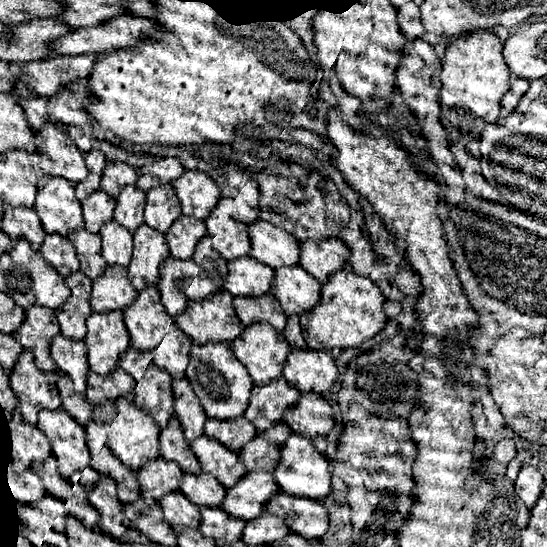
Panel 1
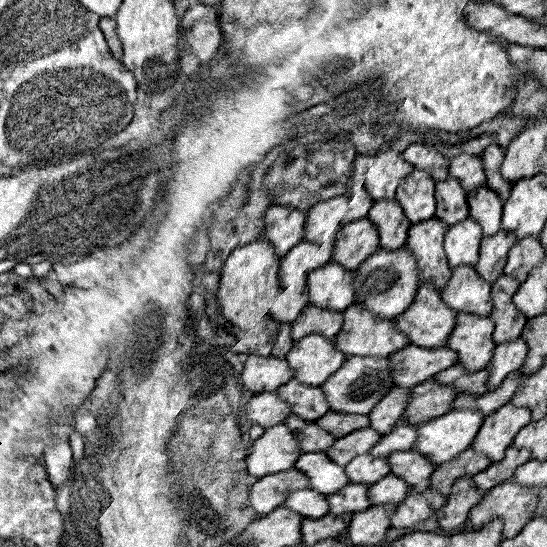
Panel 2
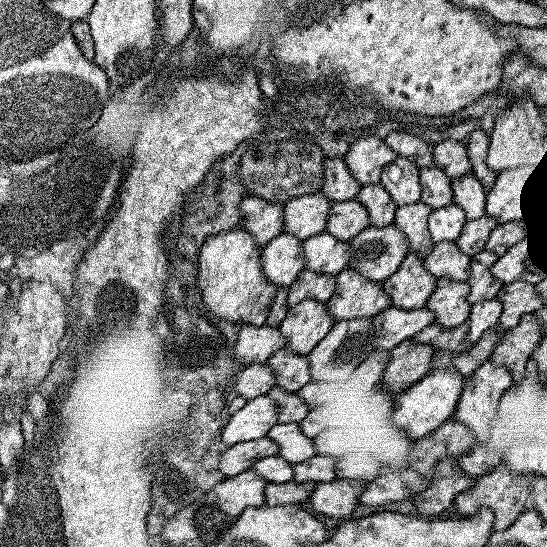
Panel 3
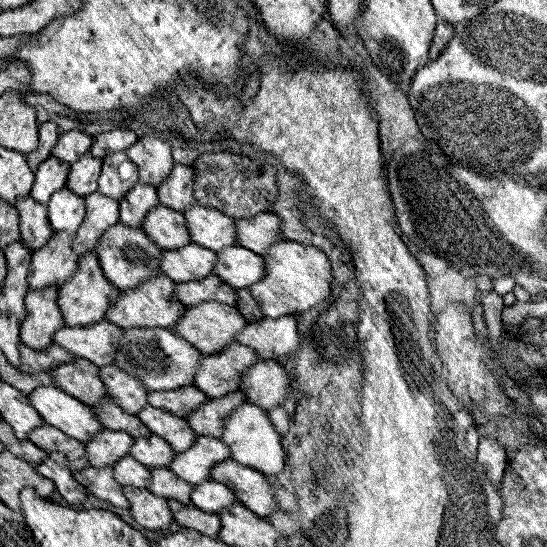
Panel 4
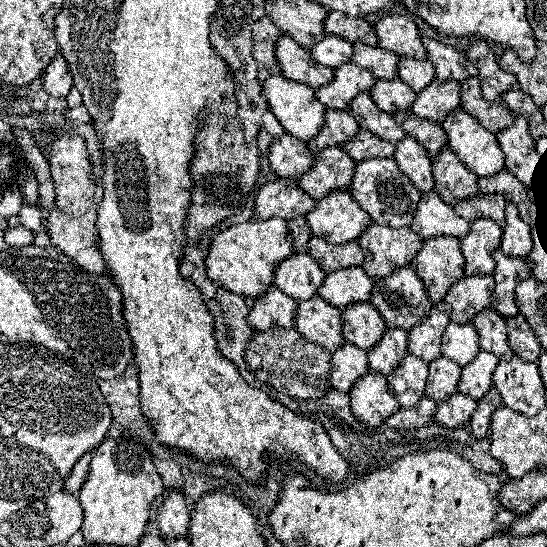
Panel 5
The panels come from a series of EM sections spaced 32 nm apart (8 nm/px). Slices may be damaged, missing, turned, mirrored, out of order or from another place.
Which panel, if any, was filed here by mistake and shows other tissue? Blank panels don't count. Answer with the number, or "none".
none

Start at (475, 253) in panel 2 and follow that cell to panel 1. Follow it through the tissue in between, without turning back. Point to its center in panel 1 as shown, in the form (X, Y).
(118, 242)

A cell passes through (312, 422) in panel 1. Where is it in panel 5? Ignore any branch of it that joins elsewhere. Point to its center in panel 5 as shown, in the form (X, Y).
(289, 157)

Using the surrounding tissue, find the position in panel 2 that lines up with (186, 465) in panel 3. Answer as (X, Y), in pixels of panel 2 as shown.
(219, 500)

